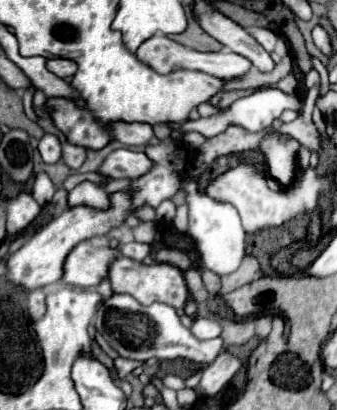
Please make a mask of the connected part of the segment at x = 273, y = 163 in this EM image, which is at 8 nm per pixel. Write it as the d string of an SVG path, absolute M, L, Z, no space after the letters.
M267 136L259 150L265 156L267 162L267 172L281 184L287 186L291 184L291 180L295 178L295 170L297 170L297 150L299 150L299 142L297 140L289 140L289 142L281 142L279 136Z

